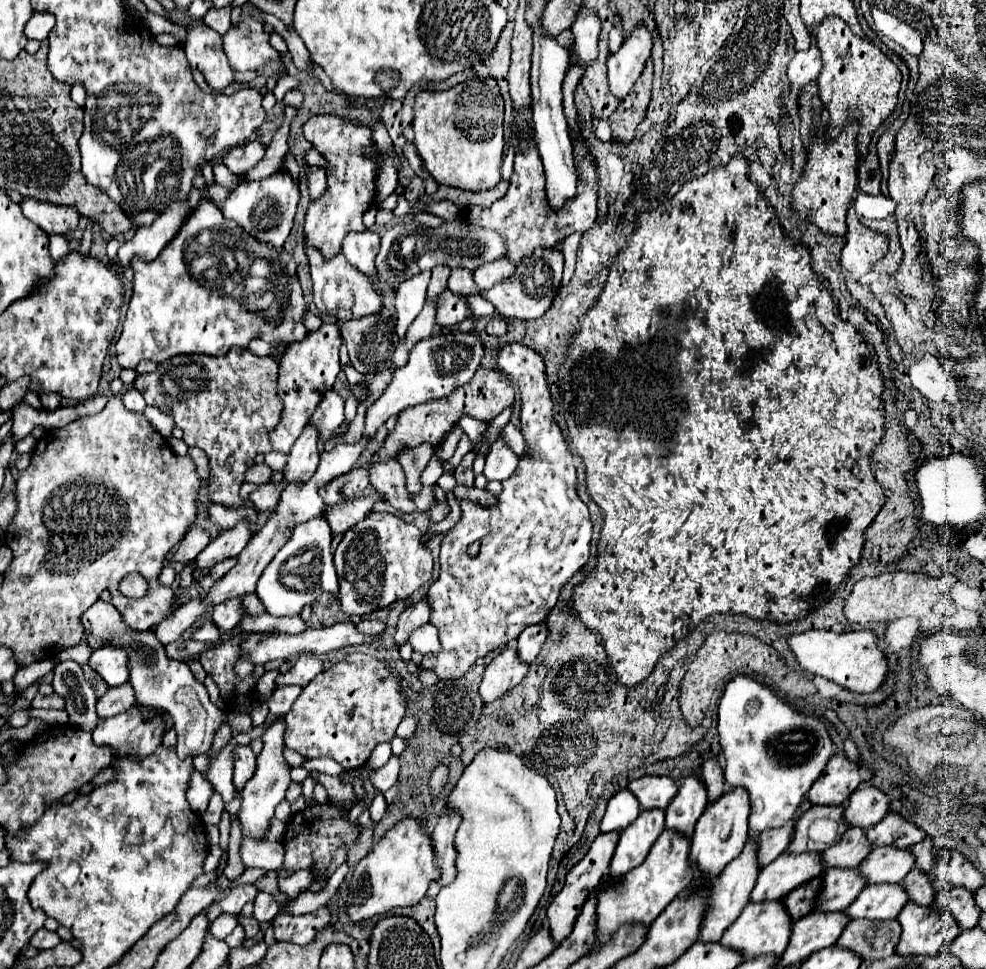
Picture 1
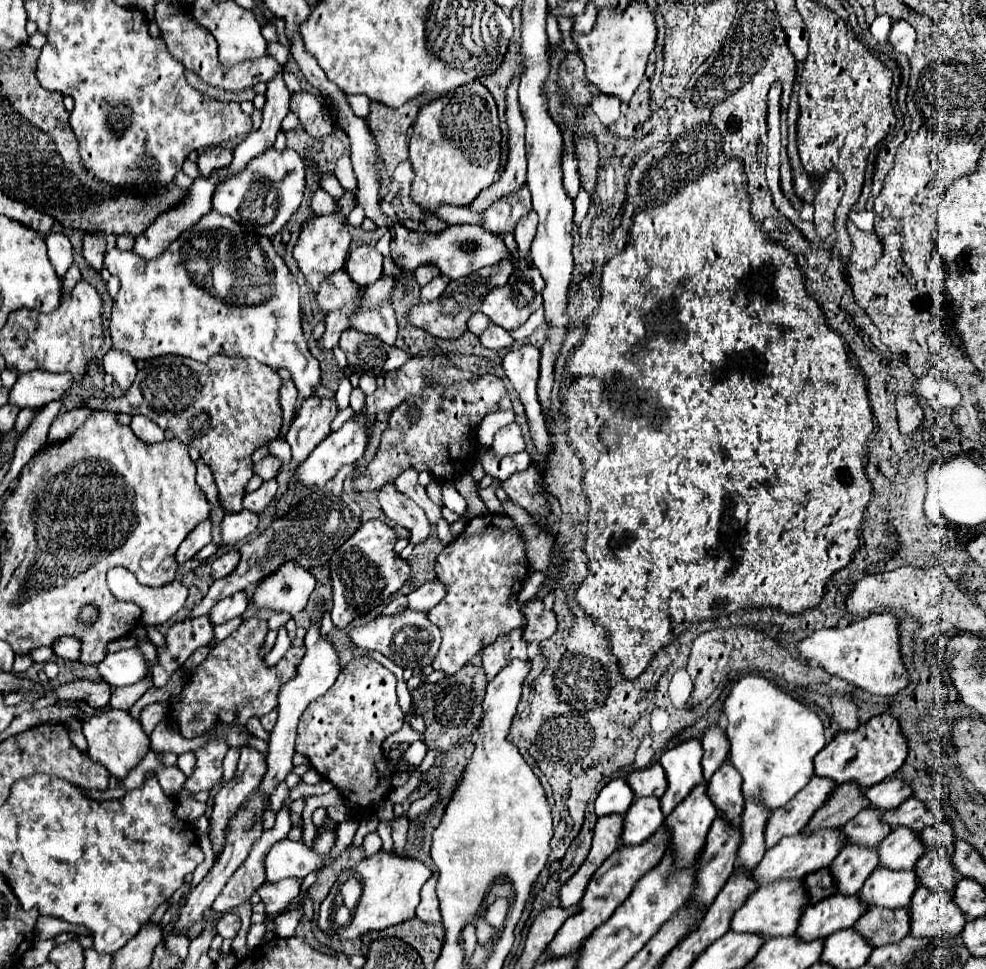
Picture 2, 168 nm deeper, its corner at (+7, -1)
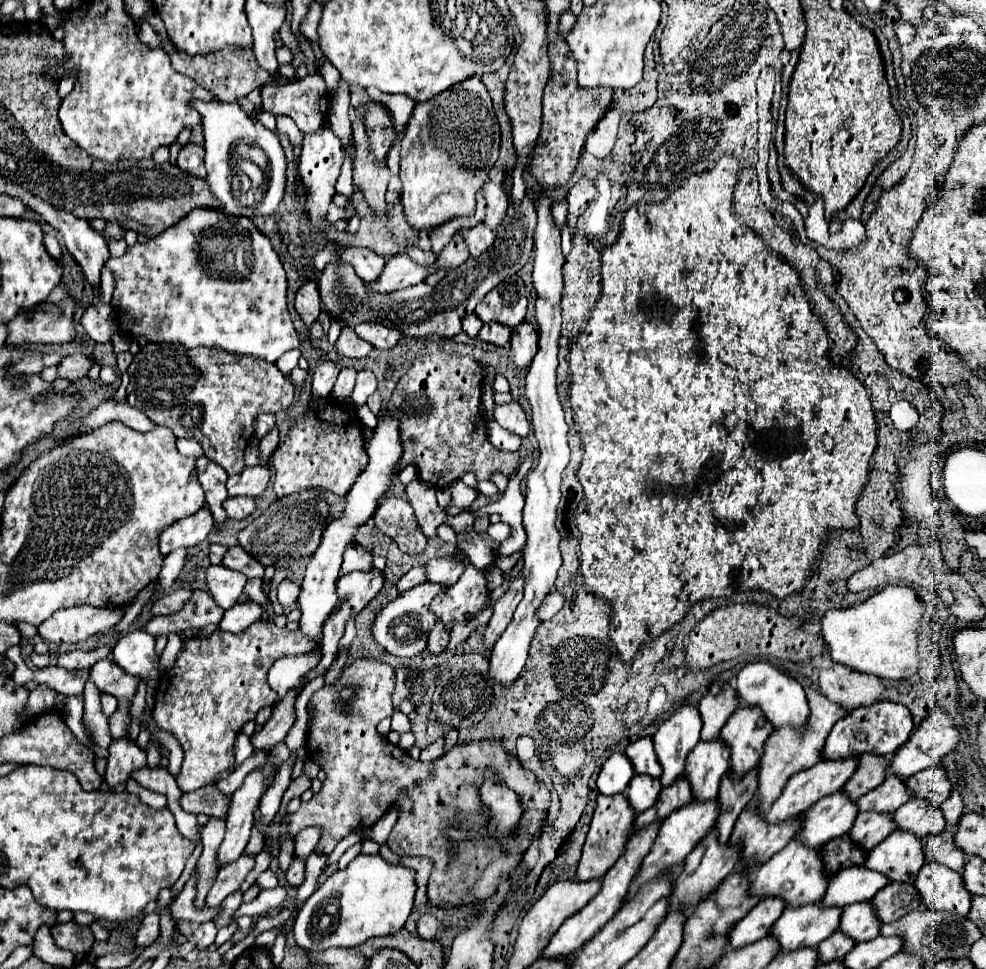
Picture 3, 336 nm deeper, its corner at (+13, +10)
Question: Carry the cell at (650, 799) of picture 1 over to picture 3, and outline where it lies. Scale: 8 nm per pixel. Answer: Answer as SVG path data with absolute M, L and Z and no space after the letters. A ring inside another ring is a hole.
M639 738L627 746L627 756L631 758L637 774L649 774L653 778L661 776L661 764L653 752L653 738Z

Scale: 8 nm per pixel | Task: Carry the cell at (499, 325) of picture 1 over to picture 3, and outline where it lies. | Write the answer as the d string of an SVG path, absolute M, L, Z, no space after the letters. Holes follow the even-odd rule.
M485 324L479 332L479 338L485 342L491 342L495 346L505 346L511 338L511 330L501 324Z

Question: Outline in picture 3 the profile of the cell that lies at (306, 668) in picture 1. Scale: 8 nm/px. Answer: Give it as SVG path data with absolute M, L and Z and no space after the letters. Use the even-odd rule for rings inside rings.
M263 620L251 624L247 630L239 634L215 630L209 636L183 640L183 650L177 654L173 670L161 674L155 694L155 706L153 706L153 718L159 730L173 734L185 754L181 774L177 776L177 786L181 788L181 792L193 792L201 786L213 784L213 778L219 772L227 772L229 768L235 766L235 740L243 724L253 720L261 708L273 706L277 702L277 694L267 684L269 668L281 656L305 654L311 652L313 648L319 648L319 644L313 644L309 636L303 636L301 630L295 632L287 628L279 630L273 622L263 622Z

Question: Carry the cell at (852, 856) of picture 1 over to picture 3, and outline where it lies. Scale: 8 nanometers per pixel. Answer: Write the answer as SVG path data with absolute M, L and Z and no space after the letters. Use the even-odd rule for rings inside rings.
M887 776L881 786L867 792L857 800L859 812L873 810L873 812L895 812L907 800L913 798L913 792L905 788L905 780L897 780L897 776Z

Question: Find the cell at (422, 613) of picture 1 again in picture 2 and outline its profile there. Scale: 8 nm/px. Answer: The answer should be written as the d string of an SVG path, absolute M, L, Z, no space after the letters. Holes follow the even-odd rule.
M435 579L435 581L429 581L417 589L413 589L407 599L409 599L409 605L407 609L413 609L413 611L429 611L431 607L435 607L441 599L445 597L445 587Z

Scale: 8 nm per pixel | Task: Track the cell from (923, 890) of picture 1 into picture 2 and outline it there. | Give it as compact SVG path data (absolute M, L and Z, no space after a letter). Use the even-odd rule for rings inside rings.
M945 849L927 851L915 865L919 885L931 891L953 891L955 889L955 871L951 867L951 857Z

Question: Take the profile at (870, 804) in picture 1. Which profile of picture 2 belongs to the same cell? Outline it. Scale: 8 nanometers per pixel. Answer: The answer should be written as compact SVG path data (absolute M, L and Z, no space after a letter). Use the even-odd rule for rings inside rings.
M891 779L891 781L877 783L875 787L869 787L863 795L867 797L873 809L887 811L887 809L899 807L899 803L903 803L903 799L911 795L911 787L901 779Z

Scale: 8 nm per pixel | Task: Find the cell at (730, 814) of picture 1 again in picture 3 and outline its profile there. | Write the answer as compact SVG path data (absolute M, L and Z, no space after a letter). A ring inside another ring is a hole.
M737 708L721 730L721 740L731 750L731 774L741 778L753 766L757 766L757 756L765 740L773 734L773 726L759 708Z

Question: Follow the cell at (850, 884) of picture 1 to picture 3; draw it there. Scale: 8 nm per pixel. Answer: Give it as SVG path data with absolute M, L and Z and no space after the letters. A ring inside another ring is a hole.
M861 812L849 832L851 840L865 848L873 850L881 840L885 840L895 830L895 822L891 814L879 814L879 812Z

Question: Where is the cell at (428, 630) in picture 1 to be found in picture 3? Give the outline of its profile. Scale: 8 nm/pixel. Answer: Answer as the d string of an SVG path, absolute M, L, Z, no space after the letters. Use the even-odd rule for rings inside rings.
M425 582L425 584L419 584L419 586L403 592L393 602L389 602L377 614L377 620L373 624L373 638L377 640L377 644L383 646L393 656L401 656L401 658L417 656L427 646L427 636L435 626L435 614L429 610L429 604L443 590L445 590L445 586L441 586L441 584Z

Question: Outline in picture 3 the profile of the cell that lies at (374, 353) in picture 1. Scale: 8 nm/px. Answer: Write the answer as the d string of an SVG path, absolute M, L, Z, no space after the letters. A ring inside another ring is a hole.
M343 326L341 336L339 336L339 340L335 342L335 348L337 348L337 352L339 352L341 356L345 356L345 358L365 358L365 356L373 350L373 346L367 344L365 340L361 340L361 338L355 334L355 330L349 328L349 326Z

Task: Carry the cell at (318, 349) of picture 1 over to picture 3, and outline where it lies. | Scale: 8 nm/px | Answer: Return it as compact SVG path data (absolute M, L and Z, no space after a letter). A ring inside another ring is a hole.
M395 254L387 262L381 278L373 284L367 284L367 288L373 292L385 292L387 294L387 292L403 290L407 286L425 282L427 276L433 272L437 272L437 264L421 266L415 260L411 260L407 254Z

